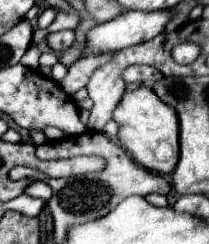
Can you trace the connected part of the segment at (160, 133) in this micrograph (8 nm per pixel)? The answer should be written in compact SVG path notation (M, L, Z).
M139 86L131 92L125 90L121 102L113 110L113 120L119 124L121 146L133 156L135 162L157 174L173 172L179 160L179 120L175 110L161 102L151 88Z

